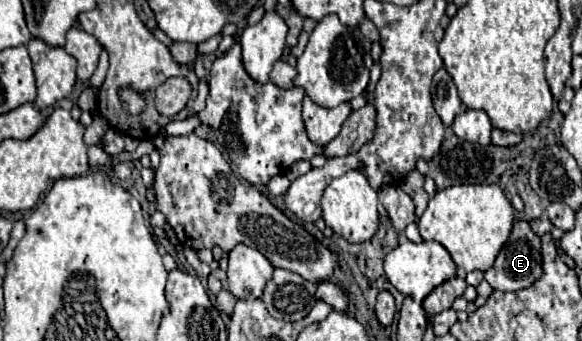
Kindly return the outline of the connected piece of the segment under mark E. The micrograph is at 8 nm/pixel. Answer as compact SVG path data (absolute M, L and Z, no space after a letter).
M517 219L515 227L509 235L509 241L503 245L501 253L495 259L495 265L485 273L485 281L499 291L519 291L529 287L543 273L541 269L541 239L531 231L529 221Z

